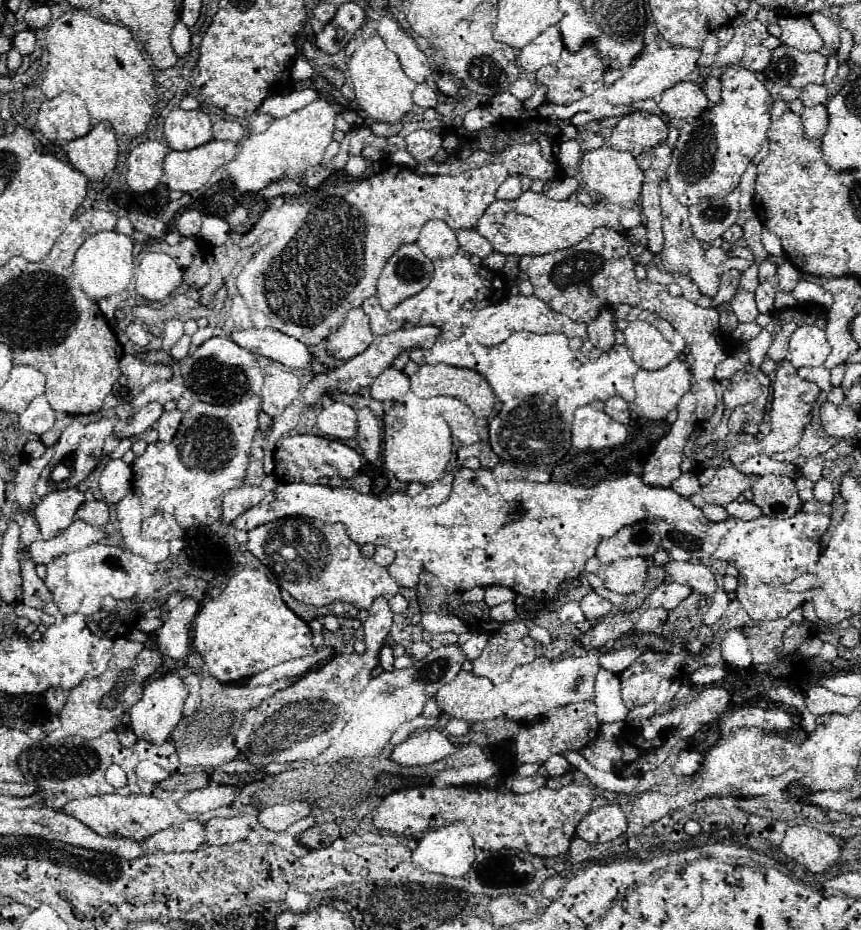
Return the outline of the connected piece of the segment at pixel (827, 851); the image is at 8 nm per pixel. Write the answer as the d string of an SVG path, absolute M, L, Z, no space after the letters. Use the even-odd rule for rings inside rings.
M791 825L785 833L781 849L815 873L839 859L839 845L833 835L809 825Z

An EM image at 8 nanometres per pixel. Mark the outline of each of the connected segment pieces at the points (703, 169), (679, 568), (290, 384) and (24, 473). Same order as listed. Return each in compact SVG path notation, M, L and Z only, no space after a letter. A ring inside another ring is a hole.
M729 65L719 77L721 101L707 105L695 119L687 119L681 127L677 143L673 147L673 159L669 167L671 193L691 207L703 197L725 197L737 185L745 167L765 141L765 133L771 123L773 97L763 81L743 65Z
M669 563L669 573L673 579L683 579L687 585L691 585L695 591L703 595L713 595L719 587L715 581L715 575L709 567L705 565L691 565L691 563Z
M277 361L265 365L263 373L265 373L265 385L261 391L263 411L267 411L271 417L277 417L291 401L299 397L301 385L297 375Z
M47 447L45 453L35 459L35 465L31 465L31 459L29 459L17 467L15 487L19 493L15 493L15 495L23 507L37 503L37 499L33 499L33 485L39 481L39 475L47 467L47 463L51 463L51 455L53 455L53 447Z

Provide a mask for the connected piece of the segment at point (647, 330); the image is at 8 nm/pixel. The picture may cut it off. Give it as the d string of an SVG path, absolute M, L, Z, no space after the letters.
M631 321L627 325L625 345L643 369L661 369L677 357L667 339L647 321Z

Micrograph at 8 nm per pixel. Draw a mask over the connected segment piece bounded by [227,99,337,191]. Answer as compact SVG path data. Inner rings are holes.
M315 99L307 107L293 111L287 117L275 119L267 131L251 133L247 139L239 141L239 151L235 159L227 165L227 171L233 175L233 181L239 189L257 191L273 179L285 177L303 178L303 171L321 163L327 145L333 139L337 109L327 99Z

